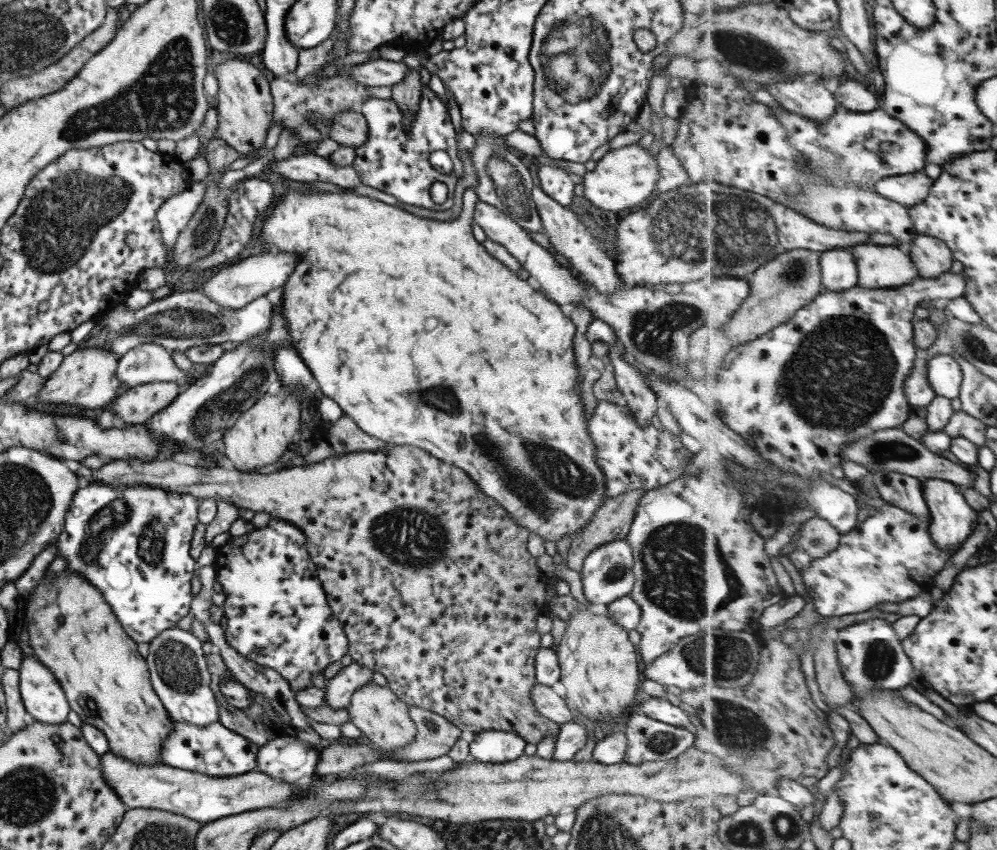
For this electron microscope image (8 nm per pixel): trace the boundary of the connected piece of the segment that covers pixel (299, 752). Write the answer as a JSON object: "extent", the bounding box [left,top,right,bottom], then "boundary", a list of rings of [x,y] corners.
{"extent":[255,733,320,783],"boundary":[[[286,733],[258,746],[255,769],[283,782],[293,783],[303,776],[313,775],[320,750]]]}

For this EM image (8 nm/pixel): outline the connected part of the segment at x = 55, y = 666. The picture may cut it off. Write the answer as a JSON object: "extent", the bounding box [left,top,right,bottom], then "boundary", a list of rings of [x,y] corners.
{"extent":[23,569,173,764],"boundary":[[[65,569],[51,578],[43,570],[23,612],[36,660],[53,673],[79,720],[101,730],[115,756],[133,764],[161,764],[161,742],[173,732],[169,716],[153,691],[136,642],[121,628],[97,588],[77,572]]]}

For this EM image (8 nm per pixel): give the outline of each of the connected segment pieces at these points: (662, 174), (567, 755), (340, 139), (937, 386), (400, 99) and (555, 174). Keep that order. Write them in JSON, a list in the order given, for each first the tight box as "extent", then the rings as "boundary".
[{"extent":[655,146,690,193],"boundary":[[[664,146],[655,156],[659,178],[655,183],[655,190],[664,193],[674,188],[690,183],[689,178],[679,160],[673,156],[672,150]]]},{"extent":[553,721,587,761],"boundary":[[[571,721],[560,725],[557,738],[554,740],[553,756],[554,761],[570,760],[577,750],[583,748],[587,742],[587,730],[577,721]]]},{"extent":[329,110,367,147],"boundary":[[[343,110],[334,115],[329,138],[345,147],[357,147],[367,140],[367,122],[358,110]]]},{"extent":[928,354,964,400],"boundary":[[[939,354],[928,364],[929,380],[936,394],[951,400],[960,397],[964,383],[964,370],[954,356]]]},{"extent":[390,68,421,128],"boundary":[[[409,68],[405,78],[399,84],[391,86],[390,98],[399,106],[401,114],[403,114],[403,128],[409,128],[415,119],[415,112],[417,112],[417,106],[421,100],[421,84],[418,71]]]},{"extent":[536,165,574,208],"boundary":[[[540,165],[536,170],[538,185],[549,198],[568,208],[573,196],[574,182],[561,167]]]}]

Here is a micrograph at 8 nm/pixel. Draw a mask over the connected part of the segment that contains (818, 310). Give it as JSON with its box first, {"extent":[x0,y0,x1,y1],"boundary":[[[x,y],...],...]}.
{"extent":[697,271,967,483],"boundary":[[[949,271],[937,278],[919,276],[908,286],[899,288],[873,290],[873,288],[861,288],[861,286],[857,285],[855,288],[851,288],[851,292],[825,290],[812,303],[797,311],[791,321],[781,324],[762,338],[753,340],[745,345],[716,351],[715,367],[703,367],[697,374],[697,383],[706,393],[706,398],[713,399],[716,402],[720,417],[728,427],[740,434],[741,437],[744,437],[747,440],[747,444],[753,450],[757,450],[761,456],[765,456],[764,458],[767,461],[770,461],[775,467],[779,467],[781,473],[793,478],[793,480],[809,480],[809,482],[813,480],[813,482],[820,483],[823,481],[823,476],[821,476],[823,472],[831,475],[835,468],[841,468],[846,462],[843,457],[843,448],[849,442],[855,442],[855,440],[865,438],[865,436],[871,436],[871,434],[875,434],[875,432],[880,430],[898,428],[905,420],[909,420],[909,414],[913,410],[906,394],[905,378],[915,369],[917,359],[918,347],[916,346],[916,332],[914,329],[917,307],[919,307],[921,302],[933,300],[934,298],[947,298],[951,302],[953,299],[963,297],[965,292],[967,292],[967,281],[965,281],[965,273],[963,271],[958,274]]]}

